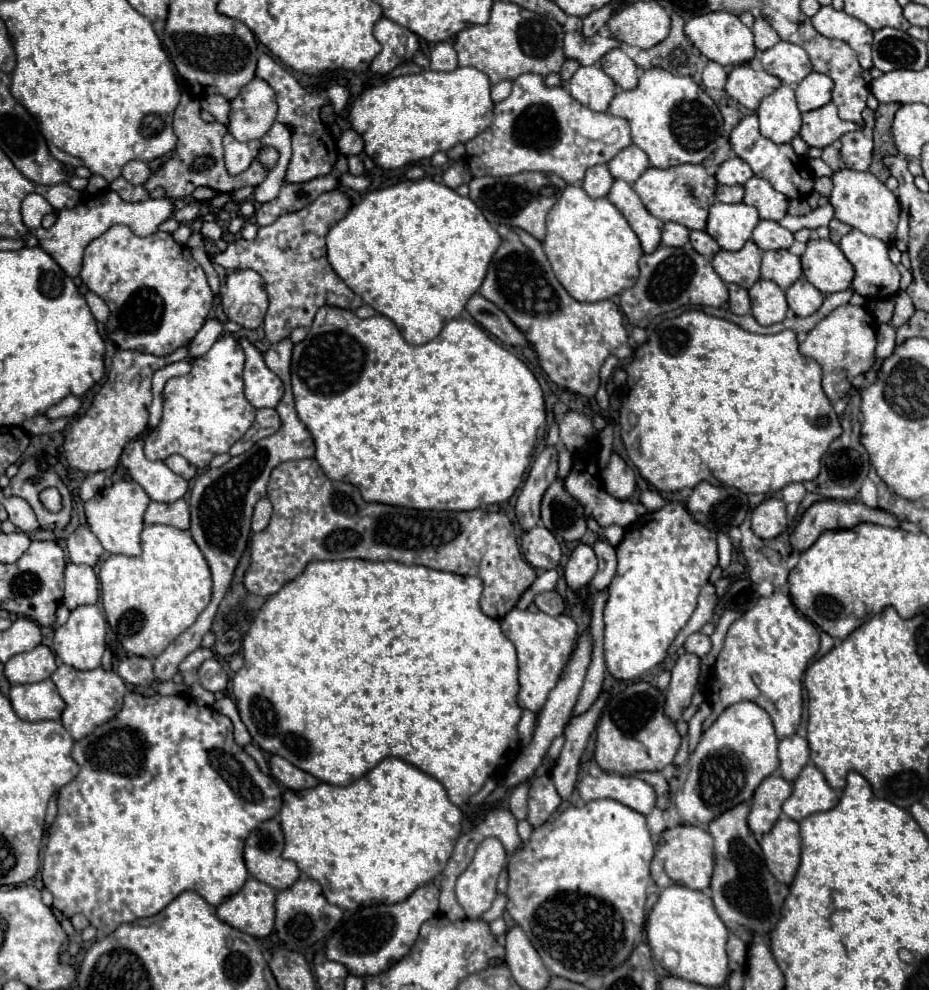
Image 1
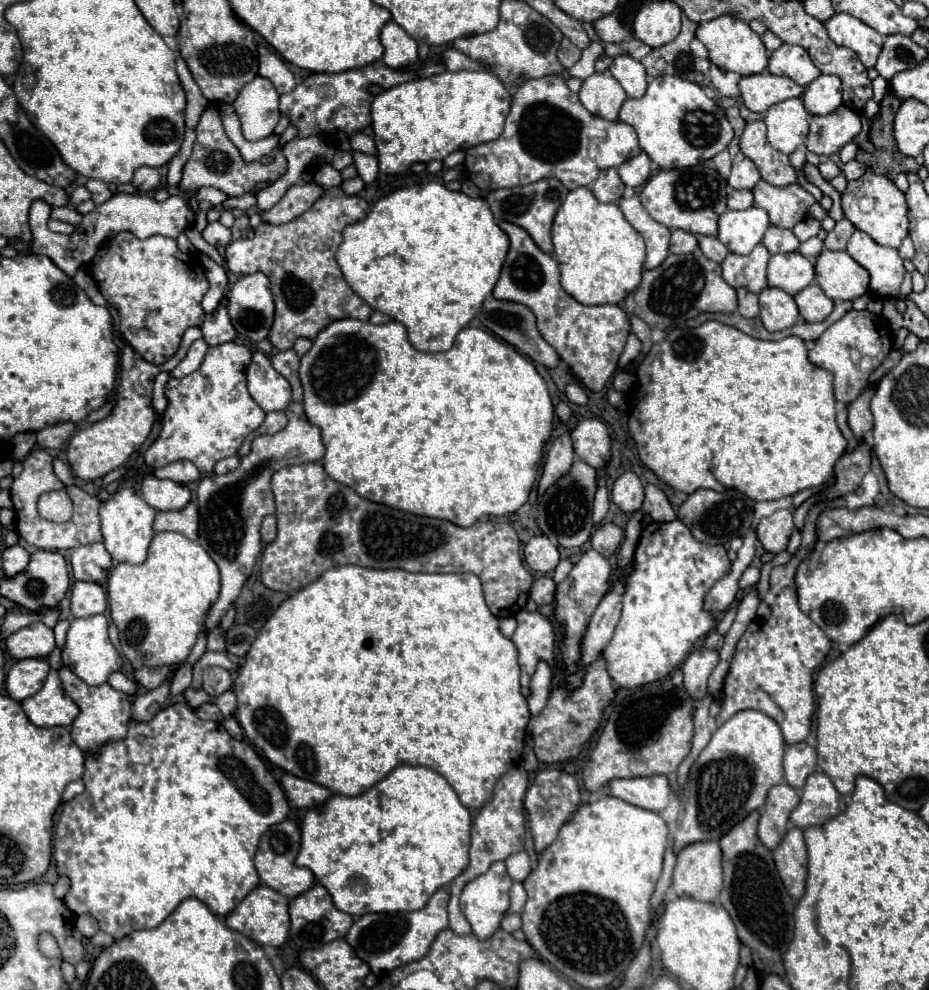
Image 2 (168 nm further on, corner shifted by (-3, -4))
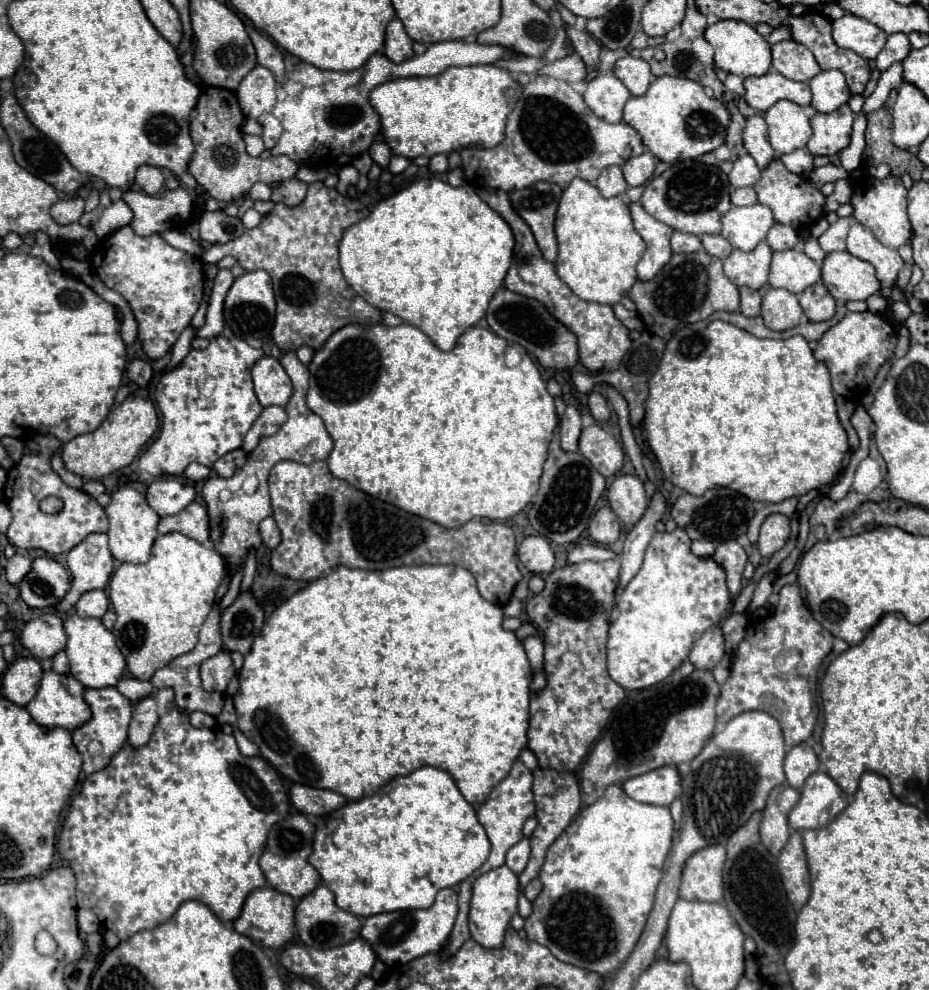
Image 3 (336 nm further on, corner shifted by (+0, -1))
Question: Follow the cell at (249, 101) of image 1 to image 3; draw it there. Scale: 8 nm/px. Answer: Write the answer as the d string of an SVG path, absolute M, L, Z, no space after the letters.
M257 65L237 87L237 101L241 111L249 119L259 119L259 115L275 105L275 79L273 73Z

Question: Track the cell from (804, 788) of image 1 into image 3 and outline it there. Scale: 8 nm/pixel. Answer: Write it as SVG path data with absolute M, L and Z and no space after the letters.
M823 771L809 775L801 789L799 803L789 813L795 831L827 827L847 807L847 795Z

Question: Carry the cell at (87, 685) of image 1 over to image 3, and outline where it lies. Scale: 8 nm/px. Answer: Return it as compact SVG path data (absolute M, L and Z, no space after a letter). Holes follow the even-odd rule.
M87 687L85 693L83 693L83 699L91 709L91 719L87 723L83 723L81 727L71 731L73 733L73 743L75 743L77 751L81 753L83 760L79 782L83 782L89 773L95 773L95 771L103 769L111 761L111 757L125 745L127 727L129 727L129 721L131 721L131 711L133 711L131 701L127 697L123 697L115 687L103 687L103 689ZM91 749L96 752L100 751L100 755L94 755Z

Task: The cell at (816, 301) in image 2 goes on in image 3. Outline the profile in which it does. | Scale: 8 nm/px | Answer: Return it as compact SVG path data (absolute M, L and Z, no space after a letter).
M821 281L799 293L797 299L809 321L827 321L835 315L835 299Z

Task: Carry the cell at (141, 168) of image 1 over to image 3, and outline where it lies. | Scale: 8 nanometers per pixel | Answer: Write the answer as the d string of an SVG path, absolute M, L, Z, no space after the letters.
M143 165L141 169L137 169L137 177L135 177L135 185L149 193L149 195L157 195L163 189L163 173L157 167L151 165Z

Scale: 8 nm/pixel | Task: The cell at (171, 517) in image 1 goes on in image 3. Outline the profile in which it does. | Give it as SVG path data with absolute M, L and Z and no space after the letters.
M197 501L189 503L181 513L177 515L169 515L169 517L161 517L157 531L163 533L173 533L179 531L199 543L205 543L209 539L209 521L207 521L207 511L203 505L199 505Z

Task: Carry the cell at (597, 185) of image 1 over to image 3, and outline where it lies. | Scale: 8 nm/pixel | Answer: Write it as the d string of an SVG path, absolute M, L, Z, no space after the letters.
M607 167L595 181L595 187L601 191L603 197L615 197L627 189L625 177L621 173L621 167Z

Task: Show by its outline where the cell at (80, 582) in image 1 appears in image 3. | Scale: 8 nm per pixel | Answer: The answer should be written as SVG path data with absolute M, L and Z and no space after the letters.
M95 589L95 591L89 591L89 593L81 595L81 599L75 605L75 611L77 611L79 617L97 617L97 619L101 619L105 615L107 607L109 607L109 599L107 599L105 591Z

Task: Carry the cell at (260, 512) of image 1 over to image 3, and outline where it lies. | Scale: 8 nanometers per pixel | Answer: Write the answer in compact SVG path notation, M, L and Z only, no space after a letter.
M267 517L261 521L259 525L259 531L261 531L261 537L263 537L263 543L269 547L269 549L275 549L281 541L281 535L279 535L279 529L275 525L275 519L273 517Z

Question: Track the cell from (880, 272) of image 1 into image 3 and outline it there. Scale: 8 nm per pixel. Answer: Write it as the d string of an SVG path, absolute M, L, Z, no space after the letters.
M853 223L849 237L847 237L847 251L863 261L869 261L875 271L877 271L877 279L883 285L891 285L895 283L899 271L903 269L903 259L899 257L899 253L895 249L889 249L885 245L881 245L875 235L865 229L859 223Z

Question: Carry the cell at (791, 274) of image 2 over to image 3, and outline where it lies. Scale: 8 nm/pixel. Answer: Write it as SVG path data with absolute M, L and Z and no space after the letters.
M781 251L773 253L771 271L769 271L769 285L783 287L791 293L801 293L809 285L815 285L821 279L819 265L809 259L803 251Z

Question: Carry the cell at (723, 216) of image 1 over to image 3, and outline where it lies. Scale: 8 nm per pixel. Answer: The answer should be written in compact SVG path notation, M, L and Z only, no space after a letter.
M747 205L747 207L731 207L723 217L721 235L741 251L753 251L757 243L767 237L767 231L773 227L775 219L767 205Z

